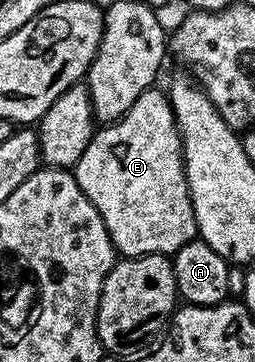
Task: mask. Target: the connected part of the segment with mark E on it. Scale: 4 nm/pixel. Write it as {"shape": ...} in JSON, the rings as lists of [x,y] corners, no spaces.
{"shape":[[[155,86],[144,90],[121,120],[99,127],[88,142],[88,150],[80,154],[72,169],[80,190],[84,190],[88,202],[92,202],[100,218],[104,218],[115,253],[122,258],[148,254],[170,256],[198,236],[196,214],[192,210],[186,181],[186,163],[182,161],[182,139],[169,95],[163,89],[161,92],[160,88]]]}

